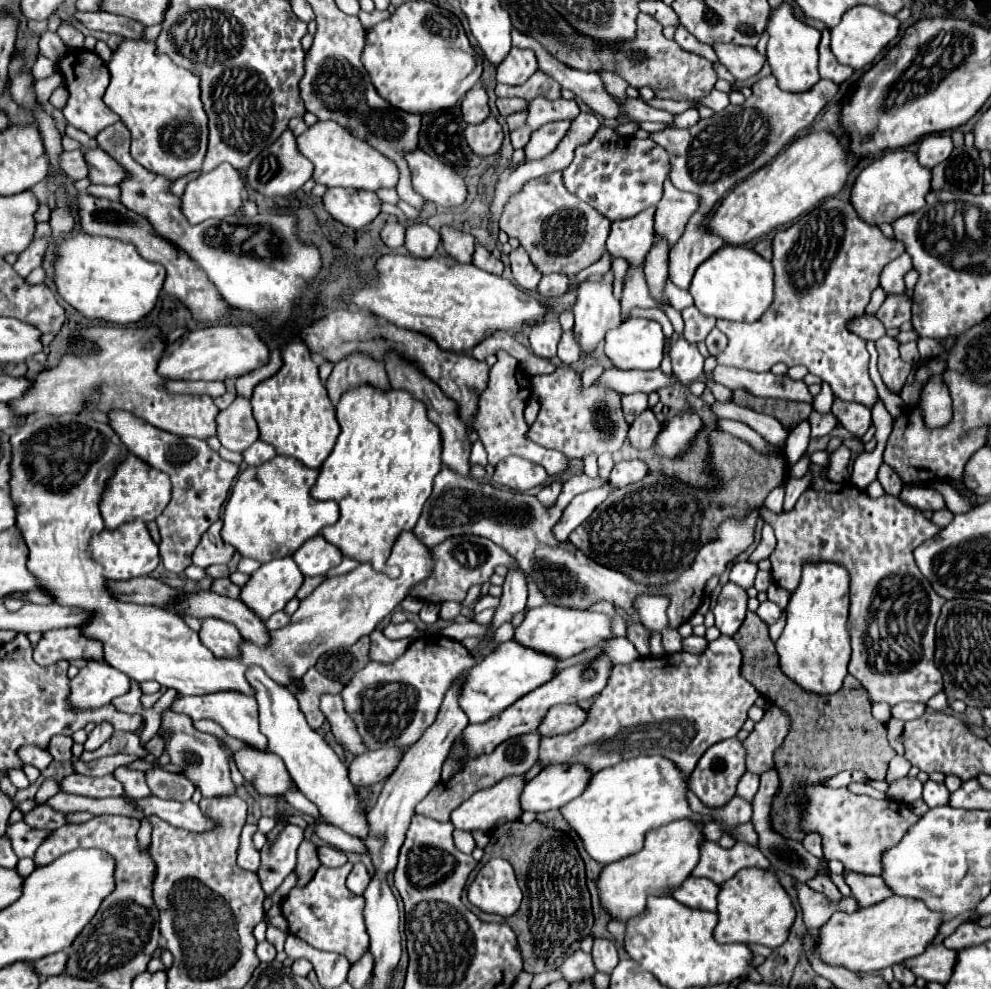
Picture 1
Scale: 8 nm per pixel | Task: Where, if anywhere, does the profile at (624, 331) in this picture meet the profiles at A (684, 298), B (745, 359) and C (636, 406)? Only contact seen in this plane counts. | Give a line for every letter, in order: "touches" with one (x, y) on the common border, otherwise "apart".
A: apart
B: apart
C: apart

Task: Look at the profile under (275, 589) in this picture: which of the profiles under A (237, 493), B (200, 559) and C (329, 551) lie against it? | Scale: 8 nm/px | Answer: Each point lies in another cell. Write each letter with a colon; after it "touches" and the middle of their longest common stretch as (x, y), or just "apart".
A: touches (277, 558)
B: apart
C: touches (298, 567)

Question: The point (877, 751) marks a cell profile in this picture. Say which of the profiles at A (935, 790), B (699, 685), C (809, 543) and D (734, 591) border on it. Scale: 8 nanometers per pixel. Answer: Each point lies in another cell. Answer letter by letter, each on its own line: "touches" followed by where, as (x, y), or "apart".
A: apart
B: touches (742, 666)
C: touches (862, 687)
D: touches (741, 624)

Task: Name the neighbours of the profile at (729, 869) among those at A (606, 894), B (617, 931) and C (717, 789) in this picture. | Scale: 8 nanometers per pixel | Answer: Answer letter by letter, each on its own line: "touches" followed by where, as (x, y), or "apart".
A: touches (698, 857)
B: apart
C: apart

